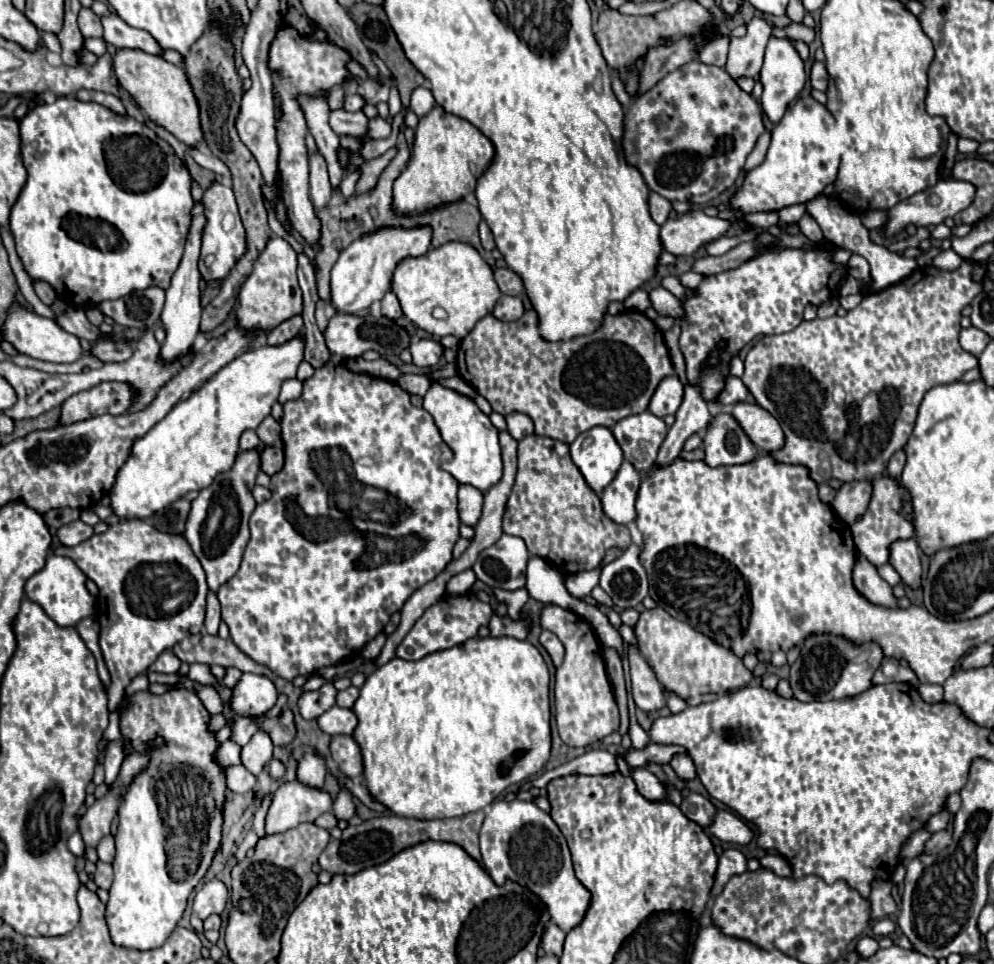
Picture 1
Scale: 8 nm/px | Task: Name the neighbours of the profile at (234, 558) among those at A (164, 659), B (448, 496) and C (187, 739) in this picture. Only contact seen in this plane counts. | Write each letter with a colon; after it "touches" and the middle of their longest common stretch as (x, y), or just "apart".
A: apart
B: touches (244, 550)
C: apart

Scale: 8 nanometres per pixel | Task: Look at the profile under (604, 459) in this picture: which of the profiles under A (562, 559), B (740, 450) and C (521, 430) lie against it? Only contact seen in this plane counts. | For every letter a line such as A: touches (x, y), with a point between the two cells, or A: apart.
A: touches (581, 472)
B: apart
C: apart

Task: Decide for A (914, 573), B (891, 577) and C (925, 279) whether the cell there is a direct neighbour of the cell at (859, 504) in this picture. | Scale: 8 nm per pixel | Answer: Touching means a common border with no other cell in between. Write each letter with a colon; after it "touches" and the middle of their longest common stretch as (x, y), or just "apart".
A: apart
B: apart
C: touches (856, 479)

